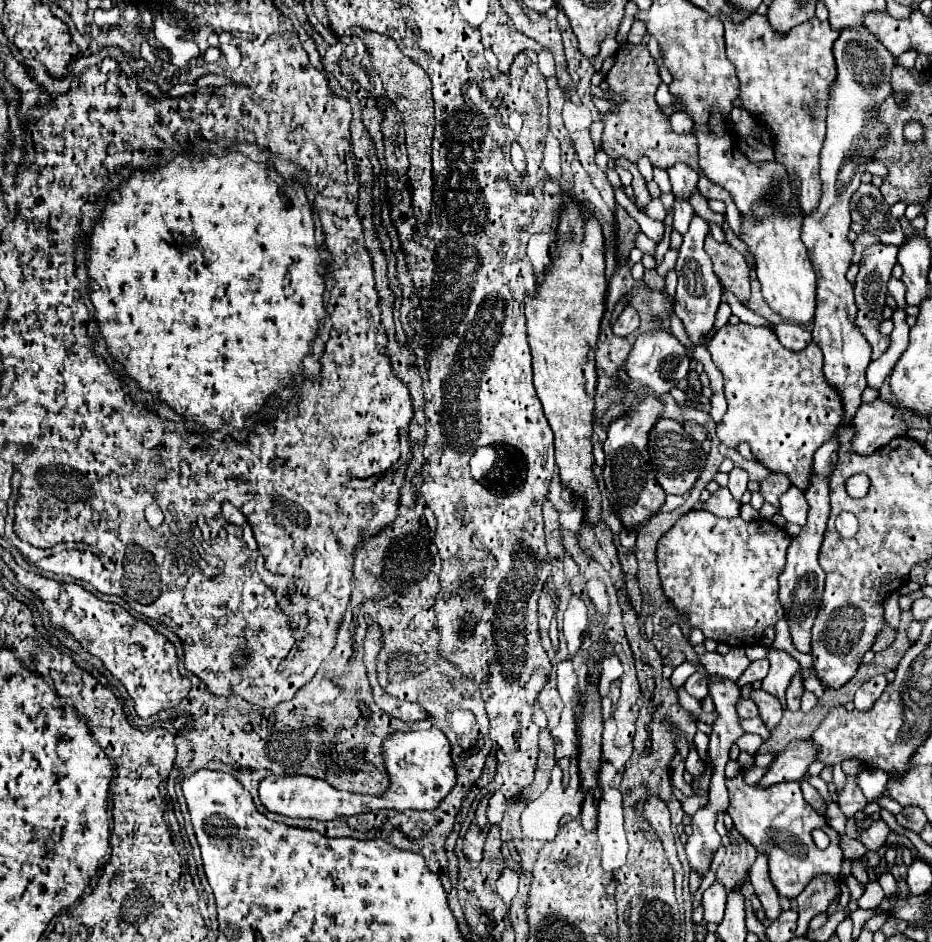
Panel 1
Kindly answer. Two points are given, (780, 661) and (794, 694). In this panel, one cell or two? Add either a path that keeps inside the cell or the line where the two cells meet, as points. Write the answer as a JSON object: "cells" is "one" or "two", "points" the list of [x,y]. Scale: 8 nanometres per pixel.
{"cells":"two","points":[[787,710],[786,690],[788,684],[791,682],[791,679],[793,678],[793,675],[795,675],[797,671],[800,671]]}

